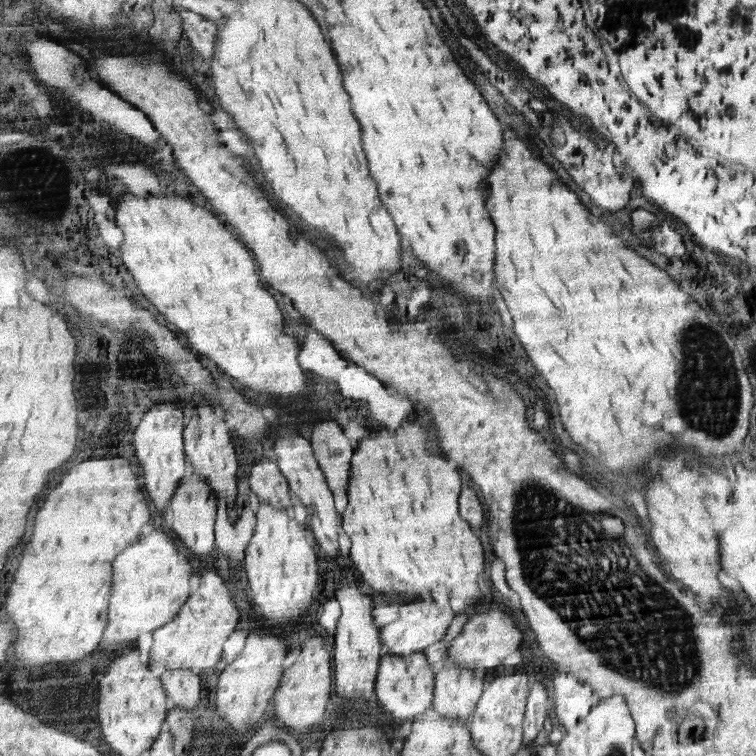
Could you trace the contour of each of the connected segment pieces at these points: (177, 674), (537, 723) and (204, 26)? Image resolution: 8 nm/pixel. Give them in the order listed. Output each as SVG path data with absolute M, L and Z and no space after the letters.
M167 669L163 675L164 686L170 699L169 709L183 707L191 710L201 700L201 678L191 669Z
M535 678L531 685L527 705L523 746L535 742L543 734L542 730L545 728L545 722L547 722L547 716L549 716L549 708L551 708L551 696L549 696L547 684L543 684L539 678Z
M177 6L175 10L182 19L181 26L191 45L195 46L204 57L207 56L212 60L218 37L218 24L183 7Z

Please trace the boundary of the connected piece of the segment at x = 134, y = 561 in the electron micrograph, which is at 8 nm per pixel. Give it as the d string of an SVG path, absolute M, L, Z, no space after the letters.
M153 530L141 536L119 554L113 570L111 626L107 626L107 634L103 640L109 642L107 648L135 641L144 632L153 633L169 624L190 600L193 564L185 556L185 550L177 542L177 538L167 532Z

